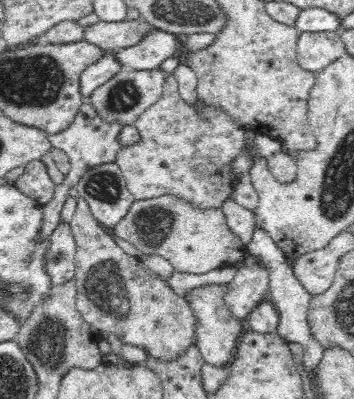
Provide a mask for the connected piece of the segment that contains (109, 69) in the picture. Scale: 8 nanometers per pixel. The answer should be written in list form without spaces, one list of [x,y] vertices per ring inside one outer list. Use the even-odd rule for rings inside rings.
[[[106,51],[95,63],[92,63],[79,77],[79,91],[87,101],[90,93],[108,79],[111,79],[119,70],[123,69],[119,60],[115,58],[115,51]]]

